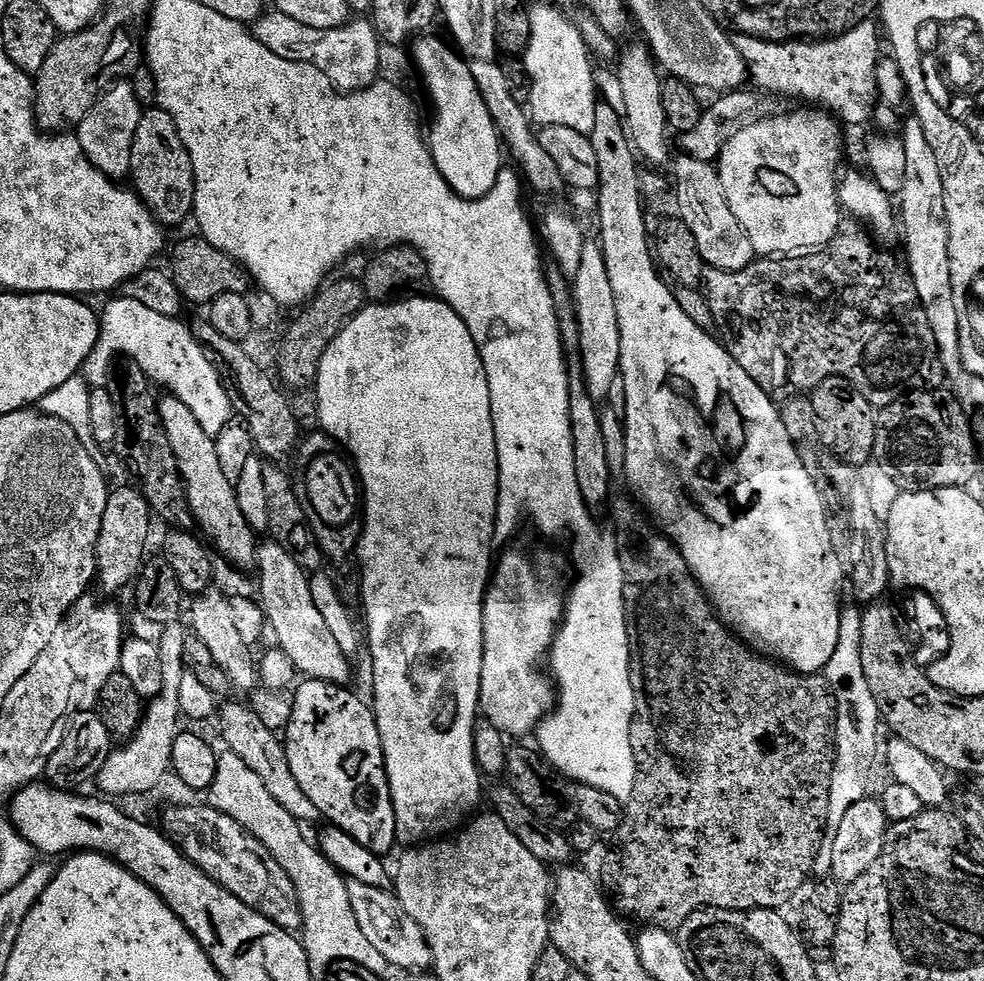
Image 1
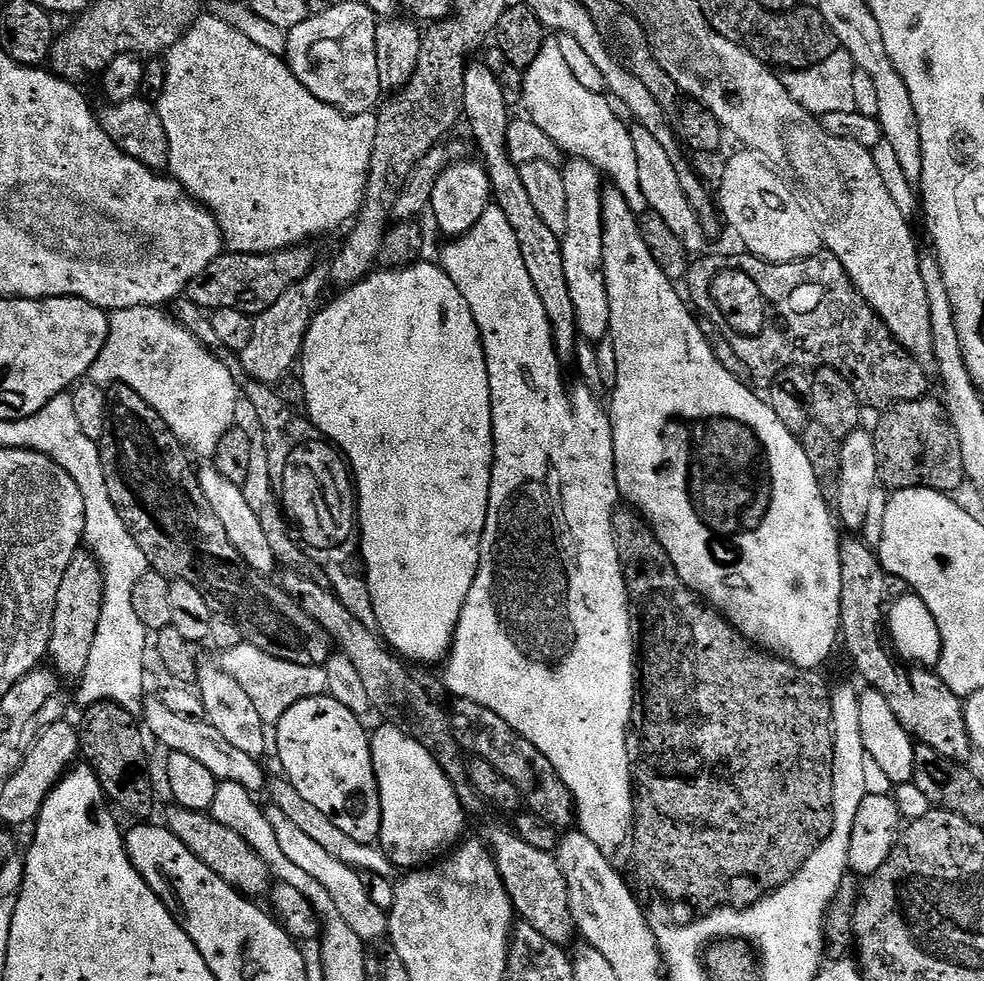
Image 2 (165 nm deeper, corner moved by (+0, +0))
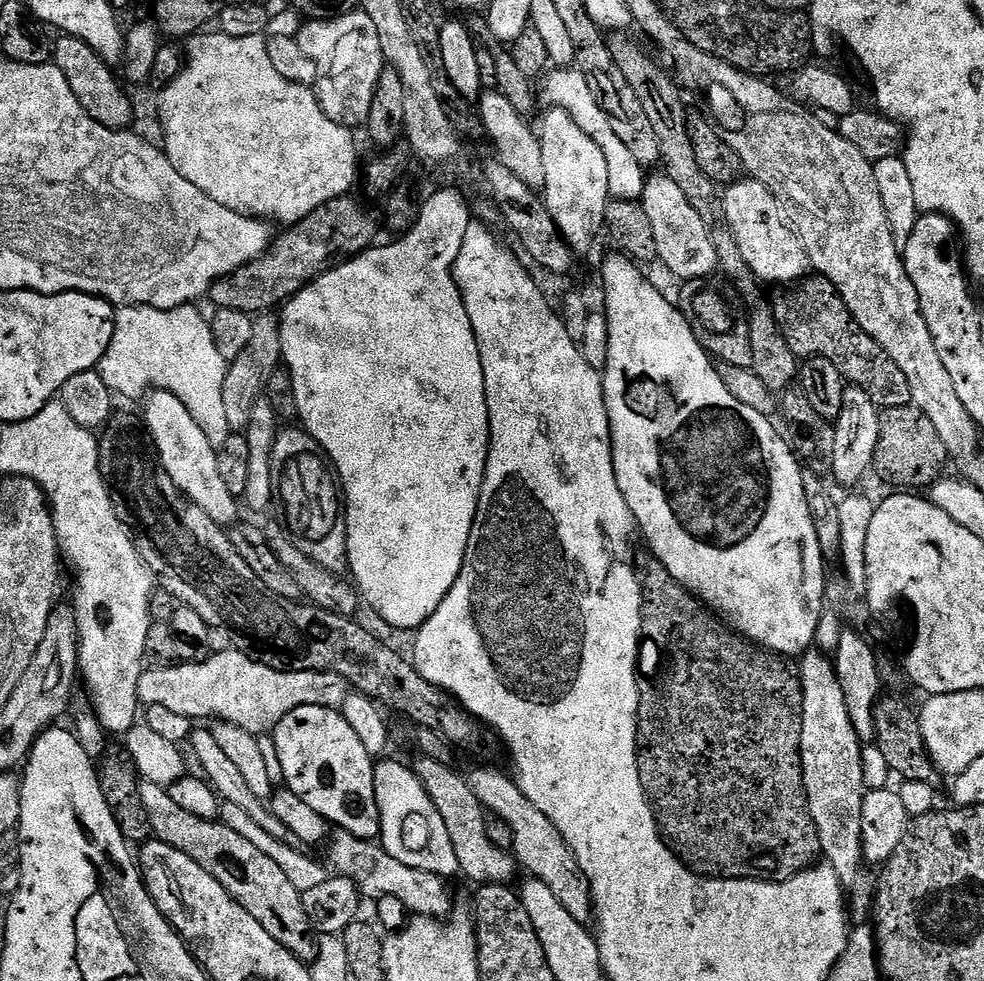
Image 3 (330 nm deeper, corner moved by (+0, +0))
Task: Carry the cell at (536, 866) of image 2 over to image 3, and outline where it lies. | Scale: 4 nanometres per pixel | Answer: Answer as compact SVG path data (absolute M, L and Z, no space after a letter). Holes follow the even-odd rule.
M420 756L417 761L414 764L416 777L423 782L426 794L430 794L438 814L442 814L442 822L446 822L446 834L450 834L450 842L454 844L460 872L475 882L508 884L511 876L518 872L518 861L511 851L503 852L488 837L488 828L484 825L486 809L478 802L467 779L463 775L459 776L452 764L434 762L434 758L429 756Z

